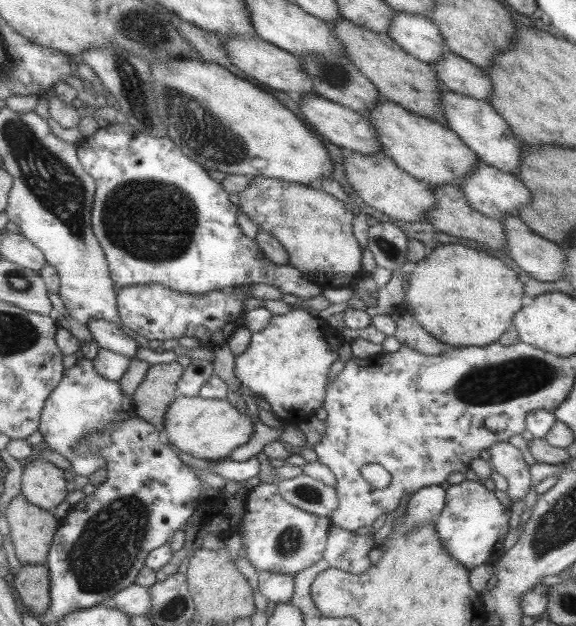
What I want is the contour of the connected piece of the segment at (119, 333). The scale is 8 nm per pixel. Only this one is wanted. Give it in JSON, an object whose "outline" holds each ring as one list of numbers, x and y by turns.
{"outline":[[91,319,86,324,93,339,100,347,109,349,113,353,121,353,125,357,135,358,139,343,123,332,123,329,117,327,115,323,105,321,104,319]]}

